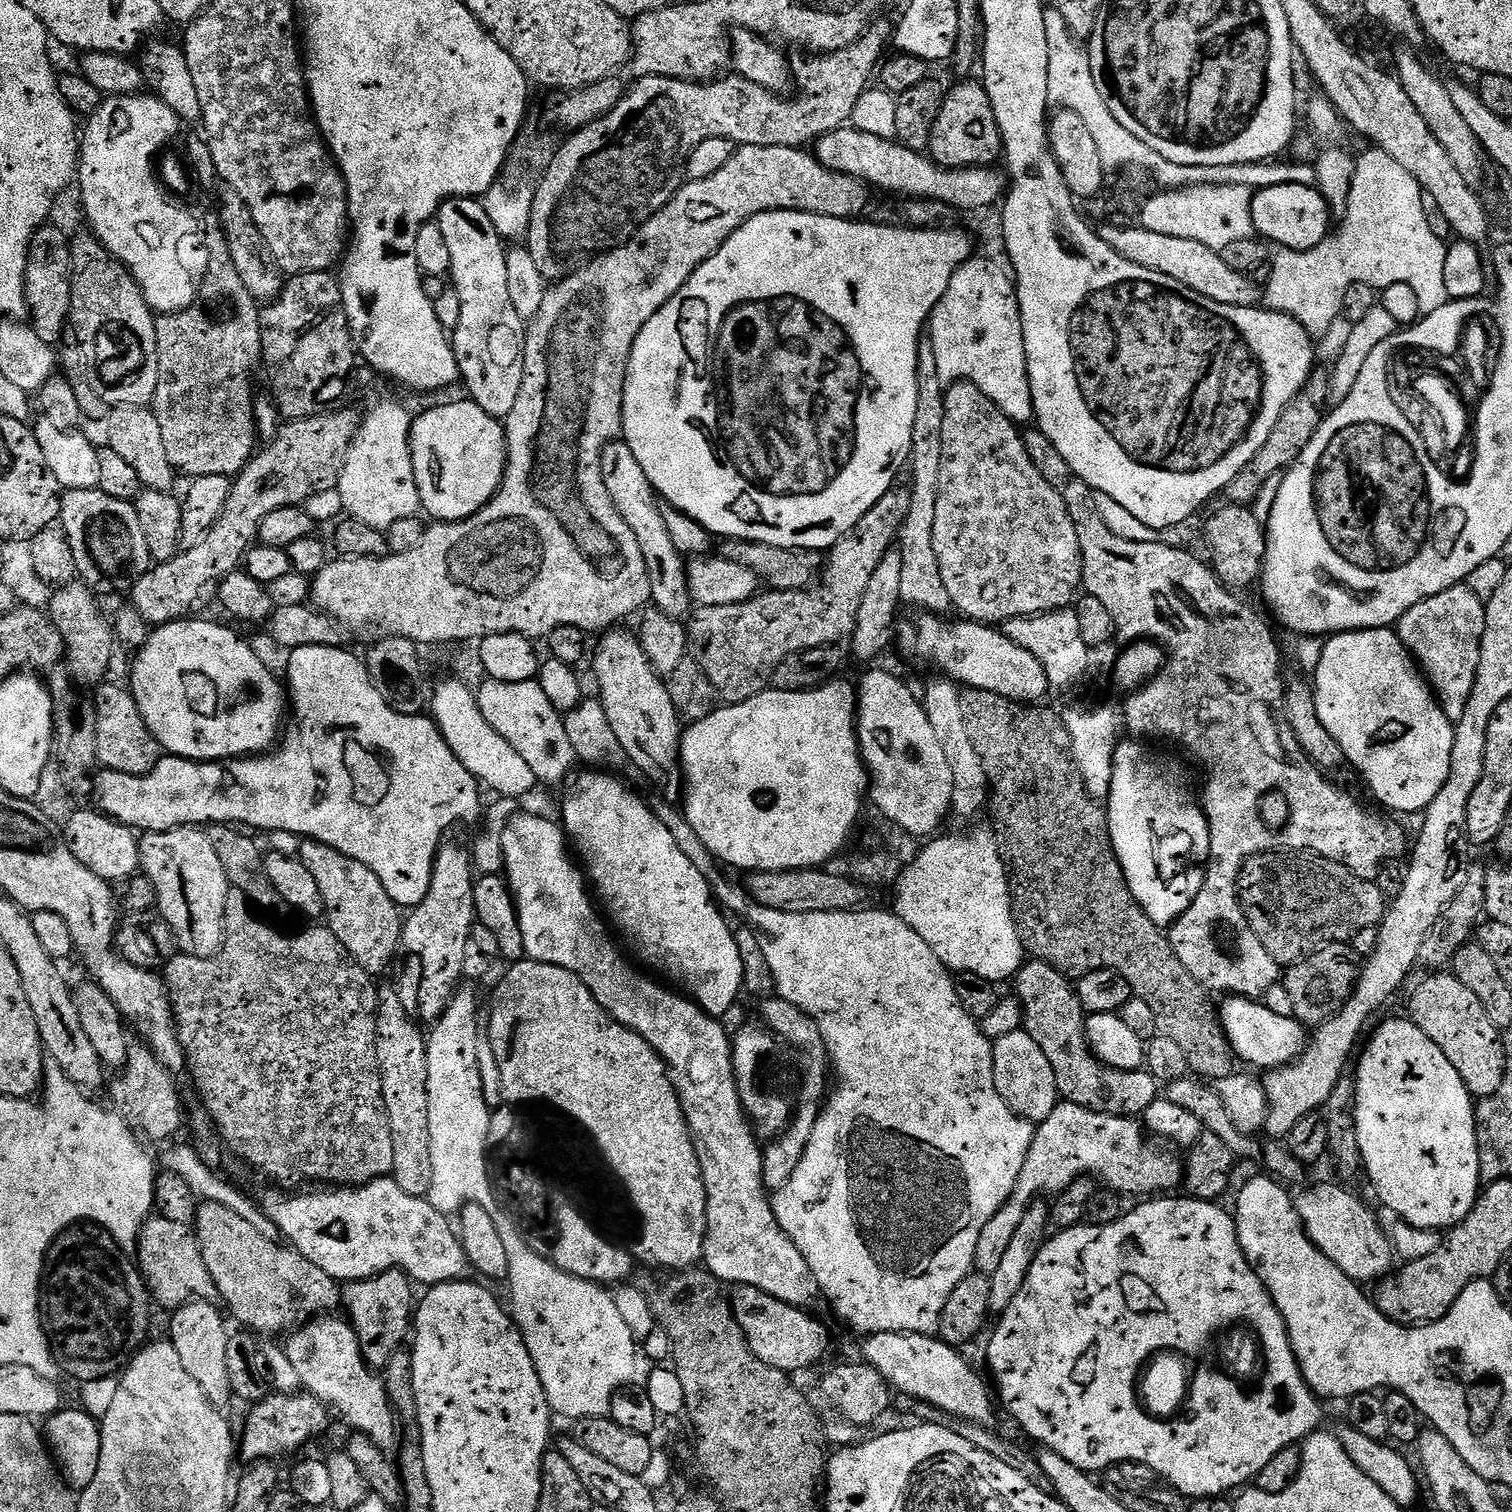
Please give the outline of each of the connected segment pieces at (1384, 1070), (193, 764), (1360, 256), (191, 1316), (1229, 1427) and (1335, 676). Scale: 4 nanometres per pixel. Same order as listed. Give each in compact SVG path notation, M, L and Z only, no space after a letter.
M1411 1019L1388 1021L1366 1044L1364 1053L1363 1048L1359 1053L1360 1066L1354 1070L1355 1124L1364 1158L1363 1171L1393 1217L1416 1228L1451 1230L1470 1214L1482 1191L1474 1098L1462 1078L1458 1078L1458 1070L1450 1066L1446 1054Z
M306 646L305 648L294 648L291 649L290 655L292 656L288 660L288 680L286 676L286 684L290 689L290 712L291 715L296 715L296 728L287 729L286 735L283 737L282 743L275 750L258 756L250 756L247 758L241 758L239 760L222 760L219 762L201 762L199 760L183 760L181 756L173 756L171 754L165 755L159 762L152 772L146 773L144 776L128 776L126 773L113 772L104 770L95 777L94 780L94 792L96 788L96 800L98 803L99 811L103 812L105 816L111 816L113 820L128 825L133 830L139 830L141 833L147 834L149 832L169 832L172 828L186 828L189 826L211 826L211 825L231 825L231 826L243 826L245 829L252 830L250 828L261 828L264 832L289 832L292 836L300 836L299 838L307 838L309 840L317 840L322 842L326 846L330 846L334 850L338 850L342 854L346 854L350 858L354 858L358 862L365 864L370 870L374 870L374 874L378 874L378 878L382 882L382 886L386 886L386 894L390 894L390 898L395 902L397 906L404 910L411 910L420 904L427 896L430 890L430 884L432 882L432 864L436 860L436 854L440 851L442 845L445 843L444 835L451 830L455 824L460 824L463 820L476 820L480 816L480 792L482 793L481 785L477 780L474 779L470 773L466 770L466 766L462 766L462 762L458 762L458 758L450 750L450 746L444 741L444 736L440 732L440 727L436 725L435 719L429 718L427 715L421 714L418 716L404 716L400 712L397 712L395 708L391 708L388 705L388 698L385 693L381 692L380 689L374 686L374 682L370 678L368 669L365 661L360 660L352 652L347 652L347 647L341 646L339 648L327 648L326 646Z
M1368 146L1364 153L1355 157L1356 172L1350 186L1349 202L1340 229L1327 235L1320 244L1308 250L1285 248L1271 257L1273 273L1269 284L1262 288L1262 300L1271 311L1281 312L1294 318L1310 334L1328 332L1332 323L1341 319L1344 311L1344 295L1352 284L1368 284L1383 290L1395 284L1405 284L1418 294L1421 313L1438 310L1448 303L1450 297L1446 290L1446 254L1448 248L1440 241L1438 233L1432 229L1428 216L1424 213L1426 193L1419 182L1406 169L1394 162L1390 154L1375 146Z
M191 1300L181 1308L175 1309L171 1313L170 1343L174 1346L174 1350L178 1350L178 1358L182 1358L182 1366L186 1366L186 1374L190 1374L190 1378L194 1378L198 1386L202 1386L209 1402L224 1406L227 1400L233 1399L230 1378L226 1374L226 1346L230 1329L228 1329L229 1321L225 1313L219 1307L216 1309L216 1306L215 1303L207 1300Z
M1152 1198L1147 1202L1140 1202L1136 1209L1125 1211L1124 1216L1118 1222L1113 1224L1090 1224L1085 1223L1083 1226L1057 1231L1051 1238L1045 1239L1044 1245L1041 1246L1038 1258L1035 1258L1031 1266L1025 1284L1022 1286L1018 1296L1014 1298L1007 1311L999 1319L1000 1329L992 1336L992 1341L988 1344L988 1364L992 1367L991 1379L994 1381L995 1391L998 1393L998 1400L1004 1403L1004 1408L1020 1423L1020 1428L1032 1440L1037 1440L1049 1452L1056 1452L1061 1461L1066 1465L1073 1464L1076 1468L1081 1468L1084 1472L1103 1473L1109 1468L1114 1468L1118 1464L1145 1464L1149 1470L1156 1473L1157 1476L1165 1479L1168 1483L1174 1485L1176 1489L1185 1498L1220 1498L1231 1488L1240 1490L1249 1482L1255 1481L1256 1475L1278 1454L1283 1448L1291 1448L1299 1445L1308 1439L1313 1432L1317 1431L1320 1419L1323 1418L1324 1412L1320 1409L1321 1401L1318 1399L1312 1387L1304 1380L1304 1373L1300 1370L1300 1364L1296 1361L1296 1355L1292 1349L1292 1343L1288 1337L1288 1327L1274 1302L1274 1298L1269 1294L1264 1279L1261 1278L1252 1263L1248 1260L1248 1255L1242 1250L1240 1239L1236 1233L1236 1221L1233 1213L1224 1208L1219 1208L1219 1203L1210 1200L1198 1200L1195 1198L1183 1198L1184 1200L1168 1200L1172 1198Z
M1391 627L1387 628L1366 628L1358 632L1342 632L1331 637L1329 644L1325 643L1320 649L1320 661L1314 669L1315 697L1317 704L1318 718L1322 726L1329 731L1344 751L1344 759L1349 765L1351 763L1358 771L1364 775L1366 783L1372 787L1372 792L1388 808L1393 808L1396 814L1403 814L1410 811L1427 810L1430 802L1442 790L1446 778L1450 774L1450 750L1454 750L1454 734L1456 729L1453 721L1449 720L1447 714L1440 708L1440 701L1436 698L1436 693L1432 691L1425 675L1420 671L1417 663L1412 658L1407 646L1401 642L1399 635Z

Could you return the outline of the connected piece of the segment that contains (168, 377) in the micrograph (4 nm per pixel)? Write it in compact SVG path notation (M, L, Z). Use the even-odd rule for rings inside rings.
M226 254L209 259L208 272L204 276L204 283L200 286L198 302L184 312L164 314L157 319L156 333L158 334L158 358L160 359L160 377L158 378L158 390L154 397L154 411L158 418L158 426L162 426L162 442L166 442L166 458L170 458L173 469L177 473L185 472L188 478L197 476L226 476L235 478L240 471L248 465L254 453L257 451L258 431L256 423L257 397L252 397L252 379L256 376L256 367L262 364L262 334L260 333L260 314L262 308L256 299L246 290L242 278L234 270L232 260Z

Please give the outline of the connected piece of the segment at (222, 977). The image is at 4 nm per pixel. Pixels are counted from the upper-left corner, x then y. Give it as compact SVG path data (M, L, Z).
M229 889L227 896L226 918L224 919L224 944L220 951L212 957L211 960L199 960L197 956L186 956L177 954L170 963L162 969L162 979L168 989L168 1001L172 1004L172 1015L176 1021L176 1033L180 1039L180 1045L184 1051L184 1059L186 1061L187 1071L192 1071L192 1080L196 1083L196 1092L200 1095L200 1100L204 1103L207 1119L214 1125L215 1131L218 1133L219 1139L223 1141L228 1148L240 1160L245 1160L252 1168L257 1168L260 1172L265 1172L272 1180L277 1180L281 1184L279 1187L284 1190L296 1190L299 1184L316 1184L312 1186L359 1186L361 1184L371 1184L374 1180L382 1180L393 1175L392 1168L394 1166L394 1142L391 1140L391 1124L388 1121L387 1108L383 1100L383 1086L380 1081L380 1068L378 1058L376 1057L376 1013L378 1009L377 993L378 988L373 977L368 975L366 970L362 970L362 966L358 966L352 955L346 950L346 946L342 946L338 942L335 934L326 926L320 928L312 928L309 932L302 932L296 936L284 934L264 921L260 920L251 910L251 897L242 890Z

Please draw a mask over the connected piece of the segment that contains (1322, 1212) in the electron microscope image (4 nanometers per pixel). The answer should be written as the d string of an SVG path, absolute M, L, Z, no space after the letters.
M1320 1184L1317 1188L1306 1189L1300 1197L1297 1195L1294 1203L1308 1239L1342 1270L1342 1274L1357 1282L1379 1282L1393 1271L1394 1249L1389 1233L1354 1193L1336 1184Z

